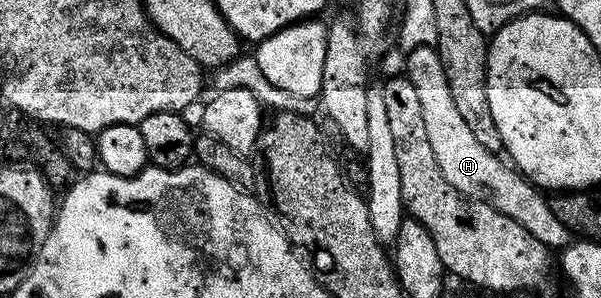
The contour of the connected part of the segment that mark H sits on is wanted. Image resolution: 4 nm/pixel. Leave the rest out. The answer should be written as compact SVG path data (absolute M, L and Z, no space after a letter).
M432 45L415 47L408 50L405 56L404 76L408 77L411 87L415 87L415 92L419 95L419 107L423 114L423 124L427 131L427 140L431 143L431 151L435 154L435 163L439 163L439 171L443 171L443 179L455 187L464 197L470 201L488 202L494 209L499 210L503 215L515 219L519 227L531 231L539 243L552 247L560 251L570 244L571 234L563 223L559 223L555 211L551 211L546 194L538 186L534 185L528 177L522 175L512 164L506 163L498 154L487 151L483 143L475 140L475 135L467 128L467 123L460 117L459 111L455 107L451 96L451 87L447 87L447 74L443 71L443 63L439 63L439 55Z

